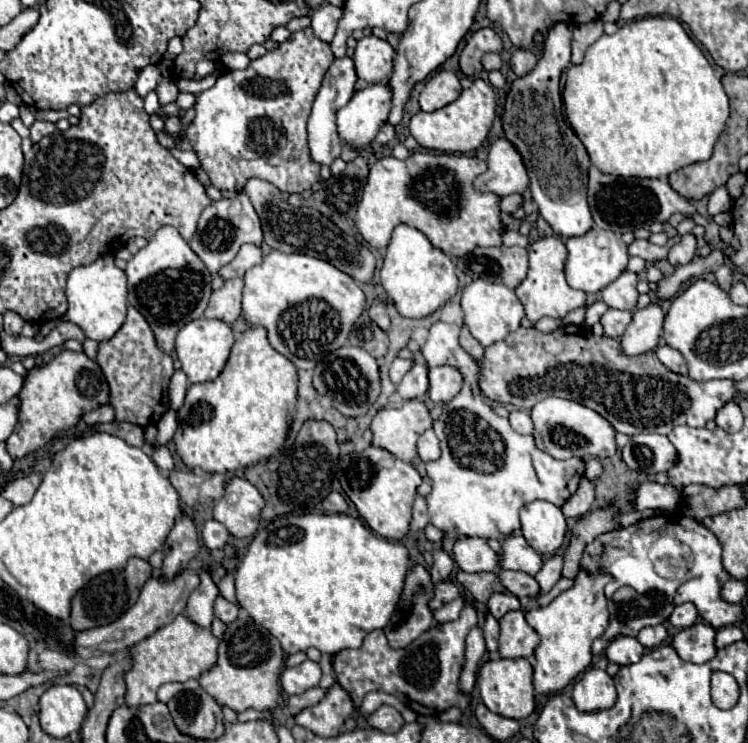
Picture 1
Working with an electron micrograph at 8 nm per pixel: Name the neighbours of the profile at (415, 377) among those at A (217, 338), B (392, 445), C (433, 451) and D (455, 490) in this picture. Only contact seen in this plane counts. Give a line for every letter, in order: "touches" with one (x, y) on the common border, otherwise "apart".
A: apart
B: touches (414, 398)
C: apart
D: touches (424, 362)

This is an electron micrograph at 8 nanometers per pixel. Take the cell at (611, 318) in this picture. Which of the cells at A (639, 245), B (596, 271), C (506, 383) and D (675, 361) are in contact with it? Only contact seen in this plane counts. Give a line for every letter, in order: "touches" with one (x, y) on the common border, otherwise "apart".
A: apart
B: apart
C: touches (611, 336)
D: apart

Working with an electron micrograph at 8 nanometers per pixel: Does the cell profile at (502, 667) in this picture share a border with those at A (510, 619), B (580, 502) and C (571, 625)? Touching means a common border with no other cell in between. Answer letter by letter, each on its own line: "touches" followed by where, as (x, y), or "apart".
A: touches (515, 658)
B: apart
C: touches (532, 680)

